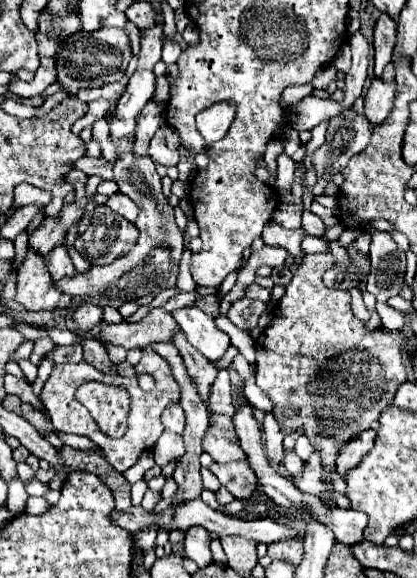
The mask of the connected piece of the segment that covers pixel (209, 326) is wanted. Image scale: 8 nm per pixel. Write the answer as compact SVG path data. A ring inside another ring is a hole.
M179 308L173 312L179 328L185 332L189 344L197 348L209 362L217 362L231 346L229 336L215 326L215 318L197 308Z

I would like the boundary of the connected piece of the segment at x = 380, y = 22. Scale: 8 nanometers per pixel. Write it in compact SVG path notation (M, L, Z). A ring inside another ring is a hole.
M381 14L375 22L373 30L373 48L375 48L375 76L381 78L383 68L393 58L393 42L395 42L395 20L387 14Z

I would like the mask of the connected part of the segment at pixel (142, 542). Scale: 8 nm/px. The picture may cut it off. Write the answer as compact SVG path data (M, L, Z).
M149 528L149 530L141 530L137 536L135 536L135 546L141 548L141 550L149 550L155 546L155 536L157 536L157 530Z

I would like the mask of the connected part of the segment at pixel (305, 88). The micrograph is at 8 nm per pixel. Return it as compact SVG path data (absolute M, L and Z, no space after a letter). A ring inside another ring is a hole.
M303 84L303 86L289 86L283 90L281 94L281 106L286 110L293 110L305 96L313 94L313 86L311 84Z

